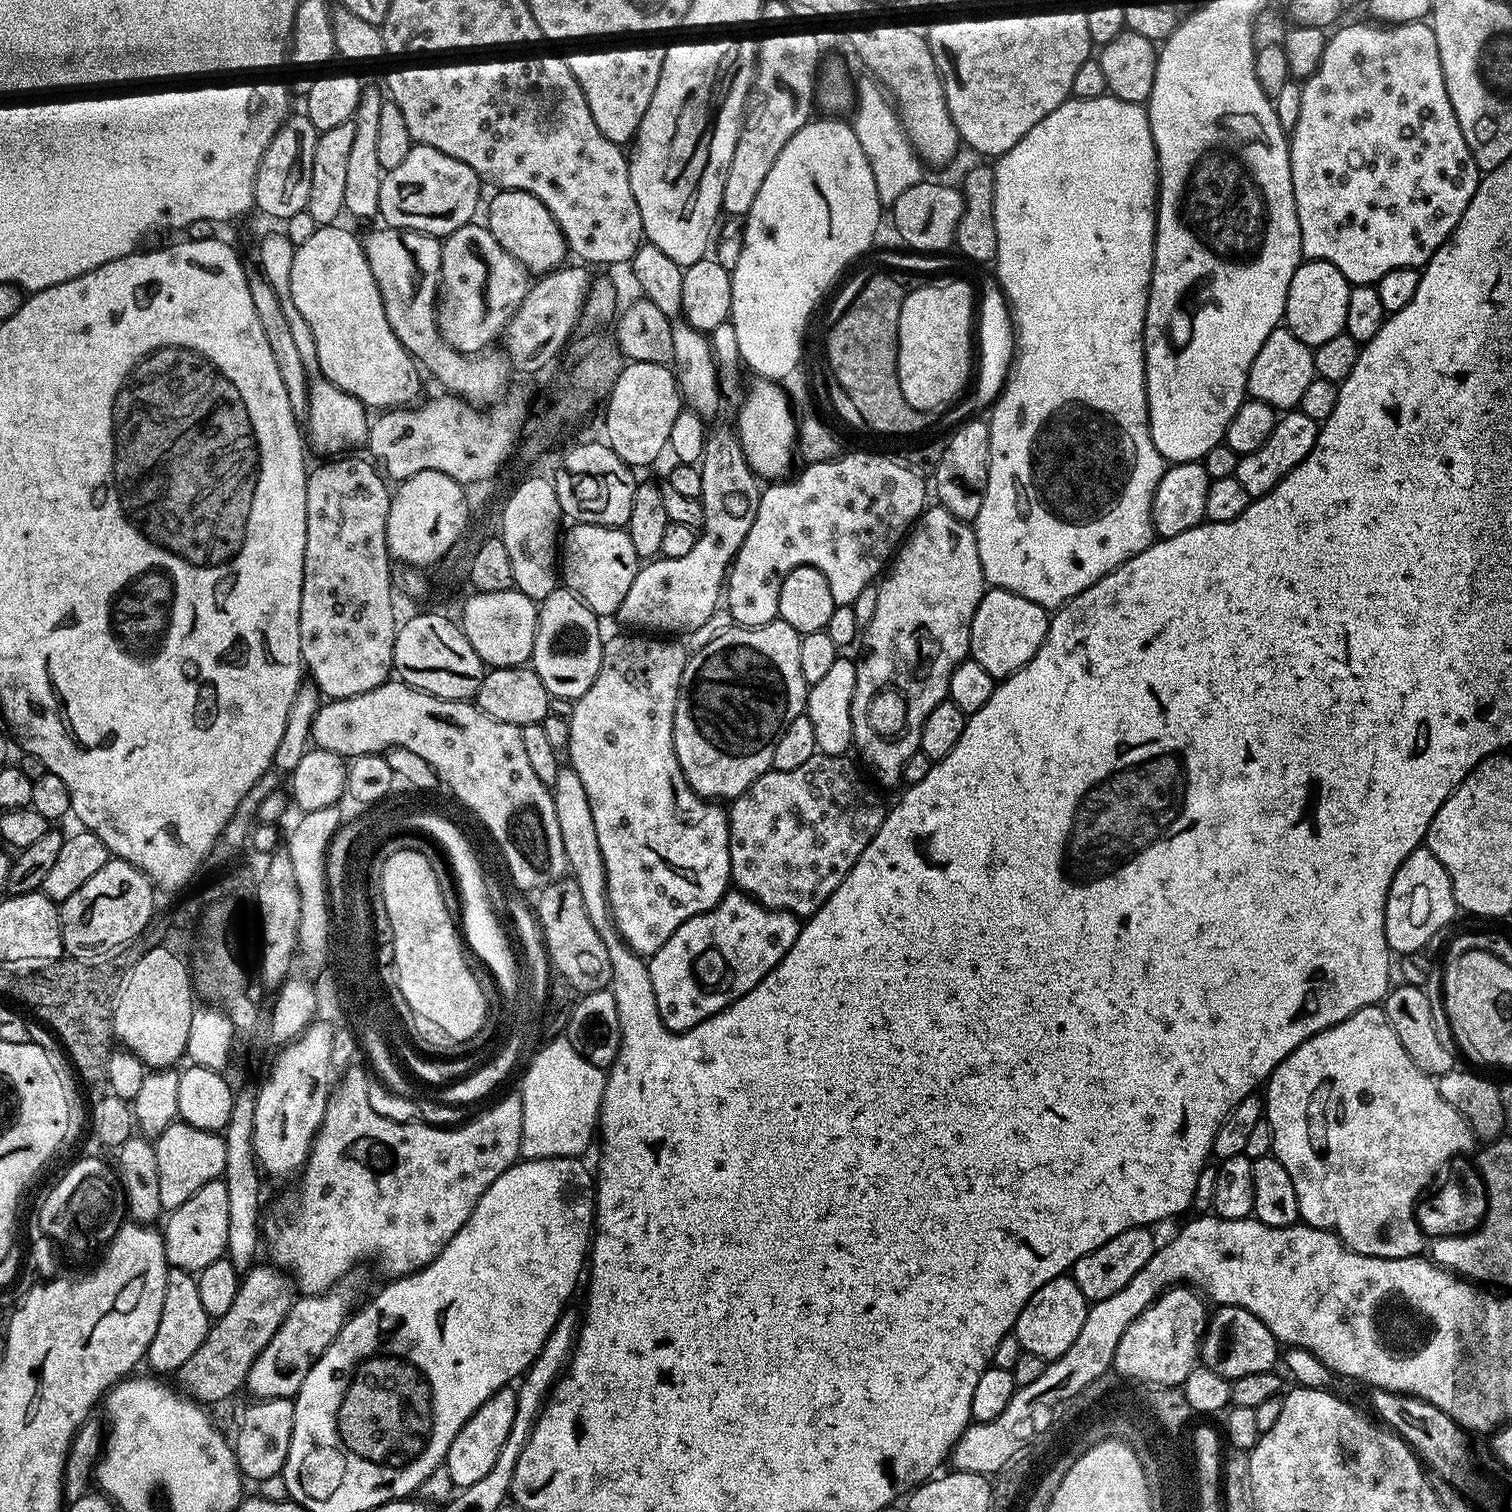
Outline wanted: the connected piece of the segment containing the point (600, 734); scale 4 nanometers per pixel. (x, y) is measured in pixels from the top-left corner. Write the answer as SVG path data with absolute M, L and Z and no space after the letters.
M648 634L626 635L630 636L609 635L605 639L602 666L590 690L571 705L567 763L582 778L590 802L606 866L606 899L615 931L620 931L619 939L632 951L651 958L682 922L709 912L730 890L730 838L727 811L690 787L674 750L674 710L689 649L683 643L675 644L672 638L651 640Z

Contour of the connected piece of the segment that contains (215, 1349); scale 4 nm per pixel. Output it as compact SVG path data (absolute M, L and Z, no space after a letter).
M257 1263L243 1273L240 1289L234 1298L234 1306L230 1306L230 1310L226 1310L226 1314L215 1317L202 1346L198 1346L196 1353L190 1358L186 1358L186 1362L182 1362L182 1366L177 1368L174 1373L175 1379L180 1379L179 1387L206 1406L212 1406L215 1400L224 1400L227 1396L234 1395L239 1388L243 1389L247 1385L250 1366L254 1366L254 1358L258 1358L258 1354L262 1354L262 1350L266 1350L266 1344L270 1342L270 1338L274 1338L274 1334L278 1334L278 1326L282 1326L286 1314L292 1309L293 1285L289 1283L281 1269L271 1263L263 1263Z

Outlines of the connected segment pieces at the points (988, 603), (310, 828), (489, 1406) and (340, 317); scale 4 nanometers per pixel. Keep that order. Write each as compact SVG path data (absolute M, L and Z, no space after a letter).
M989 587L978 602L978 610L974 610L968 647L971 659L976 660L978 666L982 666L982 670L994 678L1012 676L1019 668L1024 668L1030 658L1034 658L1044 641L1045 627L1046 610L1042 606L1031 604L1030 598L1022 598L1022 594L1014 594L1005 588Z
M333 806L305 812L299 818L300 821L292 828L292 833L287 833L286 849L289 852L291 865L294 866L294 880L297 883L298 894L301 898L301 916L297 926L297 945L299 951L308 956L316 956L325 951L329 946L328 928L328 890L325 884L325 872L327 870L328 850L332 844L333 836L340 831L339 807Z
M509 1386L486 1398L486 1402L482 1402L482 1406L474 1410L466 1426L458 1430L454 1442L450 1442L450 1450L442 1465L448 1471L453 1489L474 1486L474 1482L479 1482L480 1479L486 1478L486 1474L490 1474L490 1469L498 1459L498 1453L510 1435L510 1426L514 1426L514 1410L518 1410L516 1388Z
M319 225L307 242L295 245L293 266L290 271L290 293L299 313L306 318L317 347L319 375L324 376L339 390L352 395L368 410L406 408L421 399L421 369L416 359L407 352L390 330L386 318L386 306L382 306L382 294L378 294L378 282L370 274L370 262L366 262L364 246L359 235L355 236L342 225Z

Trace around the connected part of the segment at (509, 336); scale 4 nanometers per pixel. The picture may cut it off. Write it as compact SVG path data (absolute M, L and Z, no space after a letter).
M579 263L570 264L543 273L537 279L540 281L537 284L535 281L529 287L526 298L522 300L522 306L518 306L518 310L503 330L502 348L508 363L517 373L542 371L563 350L564 343L571 338L572 331L576 328L576 323L581 323L588 288L594 276L593 273L588 273L591 271L587 267Z

